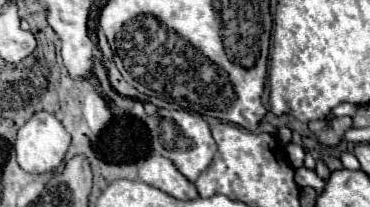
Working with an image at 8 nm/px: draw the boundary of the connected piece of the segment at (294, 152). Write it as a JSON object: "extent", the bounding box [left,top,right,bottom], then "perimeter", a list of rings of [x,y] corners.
{"extent":[286,144,304,168],"perimeter":[[[288,144],[286,146],[286,154],[288,154],[288,160],[290,160],[290,164],[294,166],[294,168],[300,168],[300,166],[304,166],[304,148],[302,146],[298,146],[298,144]]]}

